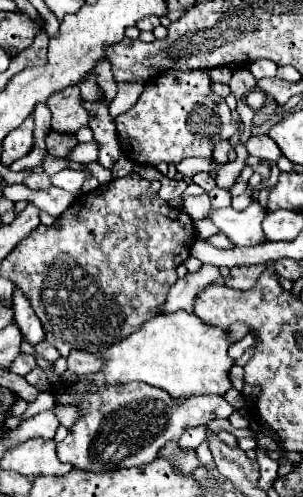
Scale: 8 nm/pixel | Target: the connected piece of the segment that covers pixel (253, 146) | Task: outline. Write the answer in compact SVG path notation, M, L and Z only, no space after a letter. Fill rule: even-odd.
M266 134L250 136L250 140L244 146L250 156L258 156L258 158L264 158L270 162L276 162L282 156L278 144L274 144L274 140L270 140L270 136L266 136Z

